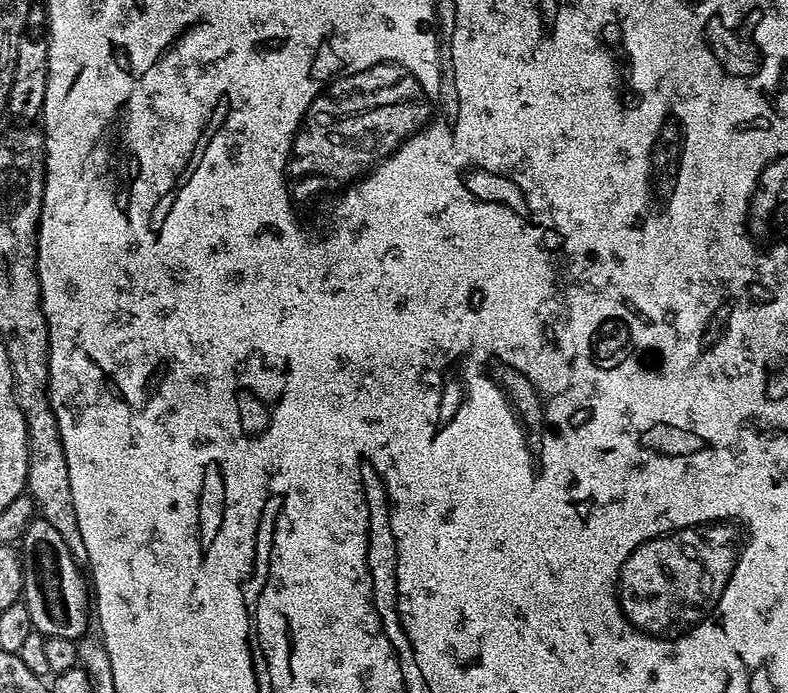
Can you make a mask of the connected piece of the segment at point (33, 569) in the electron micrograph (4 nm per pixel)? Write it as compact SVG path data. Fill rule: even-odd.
M31 520L18 541L18 551L24 562L22 603L30 610L33 629L46 638L53 636L79 641L86 632L84 615L90 612L90 596L86 591L85 577L84 580L80 577L76 569L79 567L68 555L68 547L66 542L62 542L58 530L54 530L54 526L45 520Z

